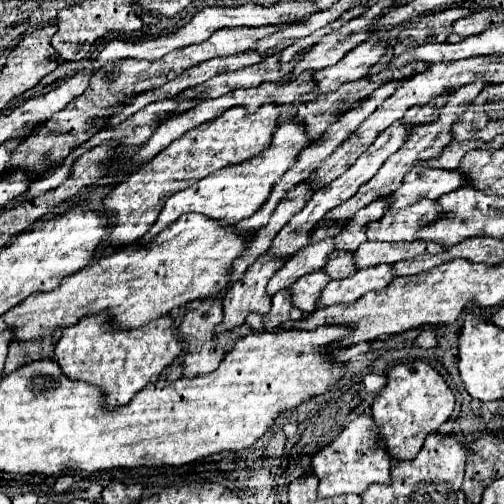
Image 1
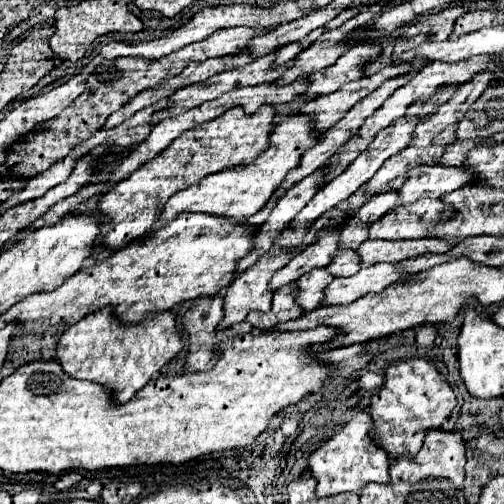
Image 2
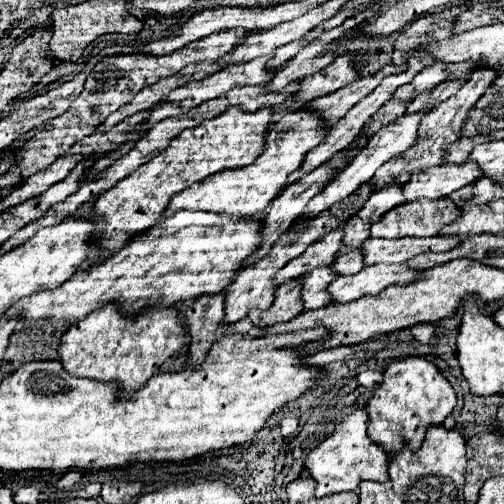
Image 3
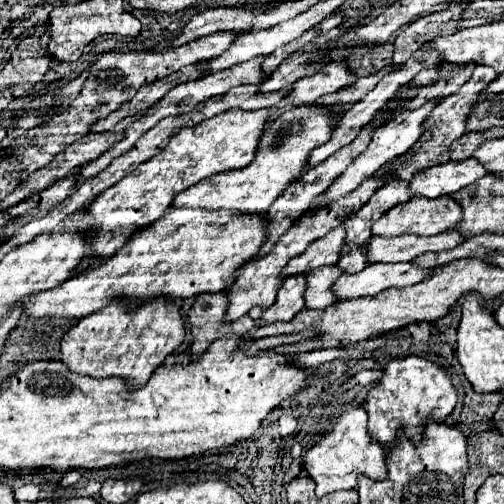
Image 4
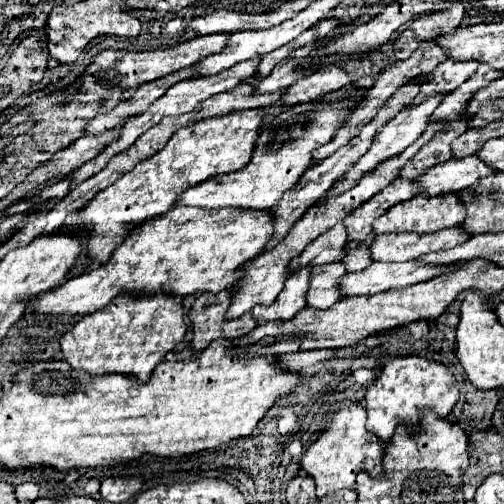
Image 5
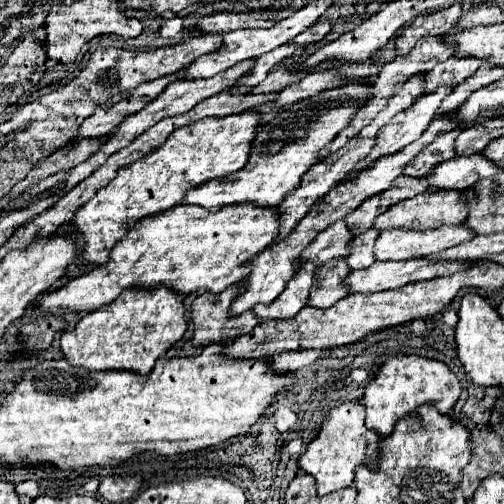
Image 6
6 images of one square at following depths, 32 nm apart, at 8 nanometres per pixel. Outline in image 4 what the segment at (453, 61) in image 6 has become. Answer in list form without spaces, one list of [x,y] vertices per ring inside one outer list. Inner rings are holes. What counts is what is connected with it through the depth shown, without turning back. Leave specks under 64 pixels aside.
[[[444,62],[440,72],[442,72],[442,78],[440,78],[436,84],[432,84],[432,86],[420,88],[418,96],[412,98],[412,100],[408,100],[408,102],[404,104],[406,110],[420,108],[420,106],[424,106],[428,100],[442,100],[442,98],[446,98],[446,96],[456,94],[456,92],[460,90],[460,86],[466,84],[468,78],[472,76],[474,64],[466,64],[466,68],[462,68],[462,66]]]

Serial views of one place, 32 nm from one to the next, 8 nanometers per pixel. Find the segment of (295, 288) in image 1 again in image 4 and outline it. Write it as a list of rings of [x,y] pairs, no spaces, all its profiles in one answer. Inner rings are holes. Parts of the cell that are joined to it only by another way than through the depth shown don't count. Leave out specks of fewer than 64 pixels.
[[[324,266],[308,272],[306,276],[306,290],[304,300],[306,308],[328,308],[336,302],[336,296],[332,296],[332,284],[340,276],[340,268],[336,266]]]

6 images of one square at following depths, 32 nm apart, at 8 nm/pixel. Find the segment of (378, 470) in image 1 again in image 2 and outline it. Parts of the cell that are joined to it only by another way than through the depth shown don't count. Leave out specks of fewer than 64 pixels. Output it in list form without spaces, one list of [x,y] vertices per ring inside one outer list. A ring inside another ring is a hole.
[[[358,412],[346,426],[338,430],[338,434],[328,440],[324,446],[320,446],[316,452],[310,454],[308,464],[312,470],[312,476],[318,480],[316,496],[336,496],[342,492],[360,492],[370,482],[390,482],[390,460],[384,448],[380,448],[370,438],[372,418],[366,412]]]

